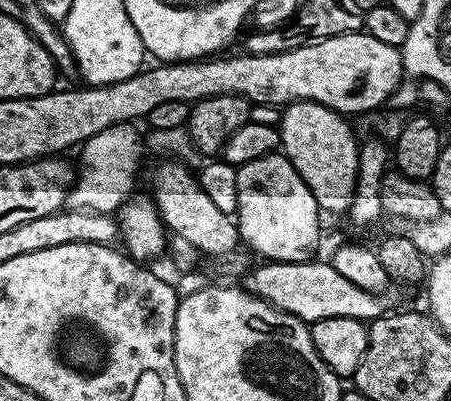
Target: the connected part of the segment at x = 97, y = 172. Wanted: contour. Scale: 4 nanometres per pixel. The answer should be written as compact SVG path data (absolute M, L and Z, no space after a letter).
M130 122L113 124L81 145L82 168L80 164L68 197L71 209L114 214L131 197L134 179L138 176L138 163L142 160L142 136L134 128L137 127Z

